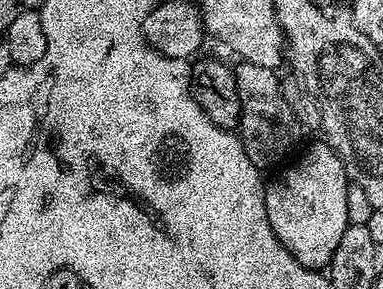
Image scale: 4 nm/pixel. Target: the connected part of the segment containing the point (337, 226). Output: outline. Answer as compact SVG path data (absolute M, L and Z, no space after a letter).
M319 142L297 163L289 162L283 168L285 171L264 189L266 217L276 239L282 241L299 263L313 269L327 268L334 249L342 242L342 233L346 233L350 225L346 217L346 189L350 180L344 163L333 147Z

